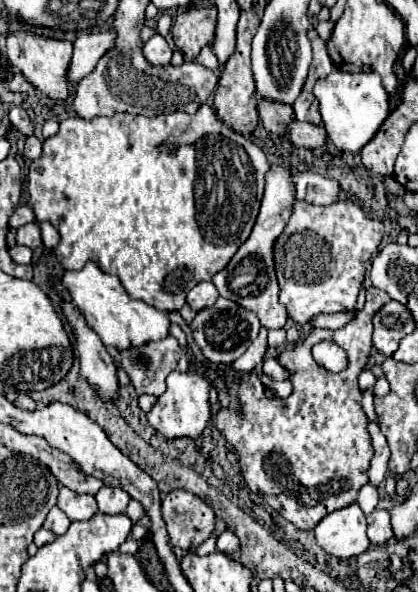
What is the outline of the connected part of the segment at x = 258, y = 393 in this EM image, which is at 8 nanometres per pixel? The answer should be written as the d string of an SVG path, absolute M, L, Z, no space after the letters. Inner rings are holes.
M370 287L366 295L366 305L360 311L360 315L344 325L338 331L328 331L328 329L312 329L310 335L304 339L304 343L296 343L294 347L288 347L278 355L280 363L288 367L292 375L292 385L294 393L288 399L266 399L262 391L262 383L256 373L244 373L240 379L238 387L238 399L240 399L240 409L230 411L222 409L216 413L214 425L222 431L228 443L234 445L234 449L240 455L240 465L242 465L242 477L246 479L248 487L262 495L264 501L282 513L284 519L294 523L298 529L314 529L322 517L328 513L348 507L356 501L358 491L362 485L368 483L368 467L370 459L374 455L372 449L372 439L366 431L366 415L360 407L362 391L358 387L358 375L364 369L368 355L372 351L372 317L376 311L380 311L386 303L390 301L388 293ZM320 341L332 341L338 347L342 347L348 355L348 365L340 373L330 373L324 367L320 367L312 359L312 347Z

